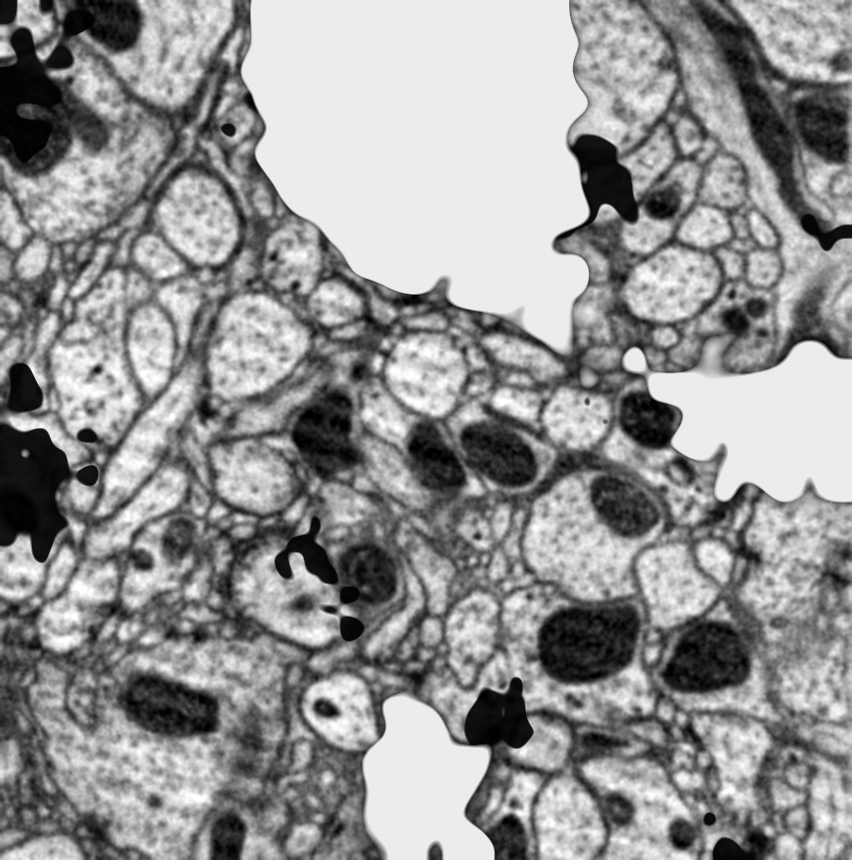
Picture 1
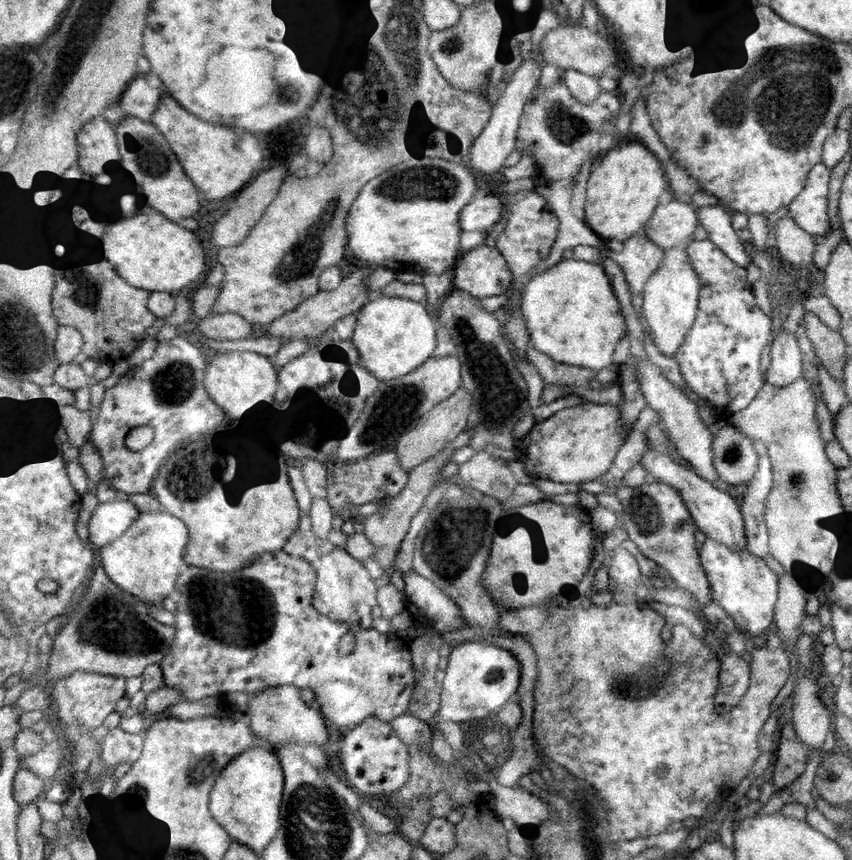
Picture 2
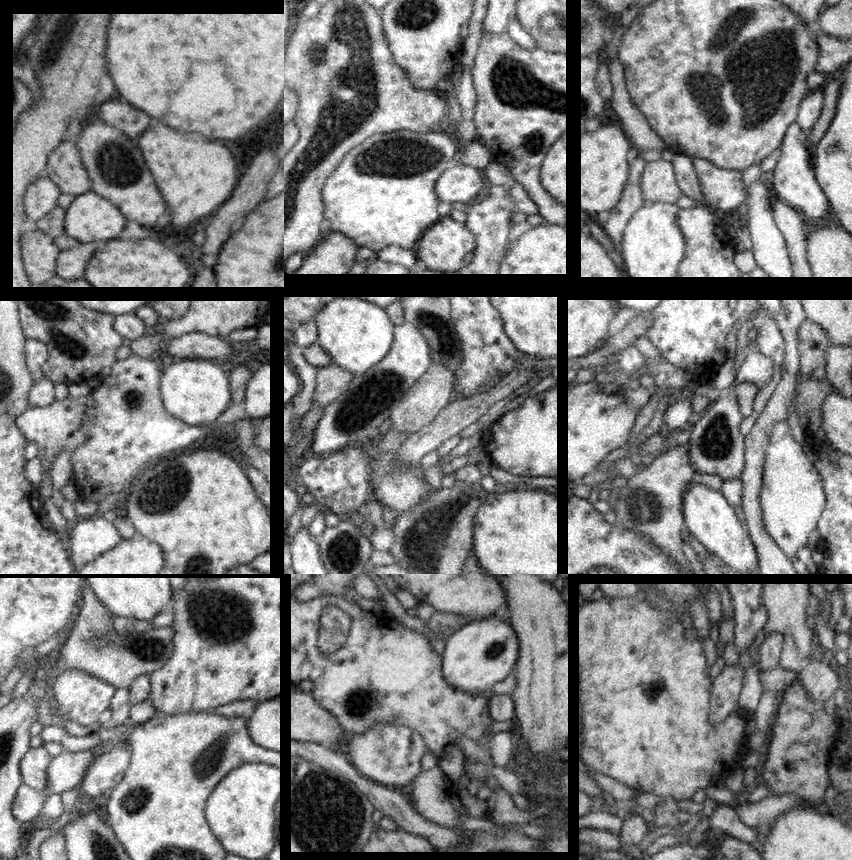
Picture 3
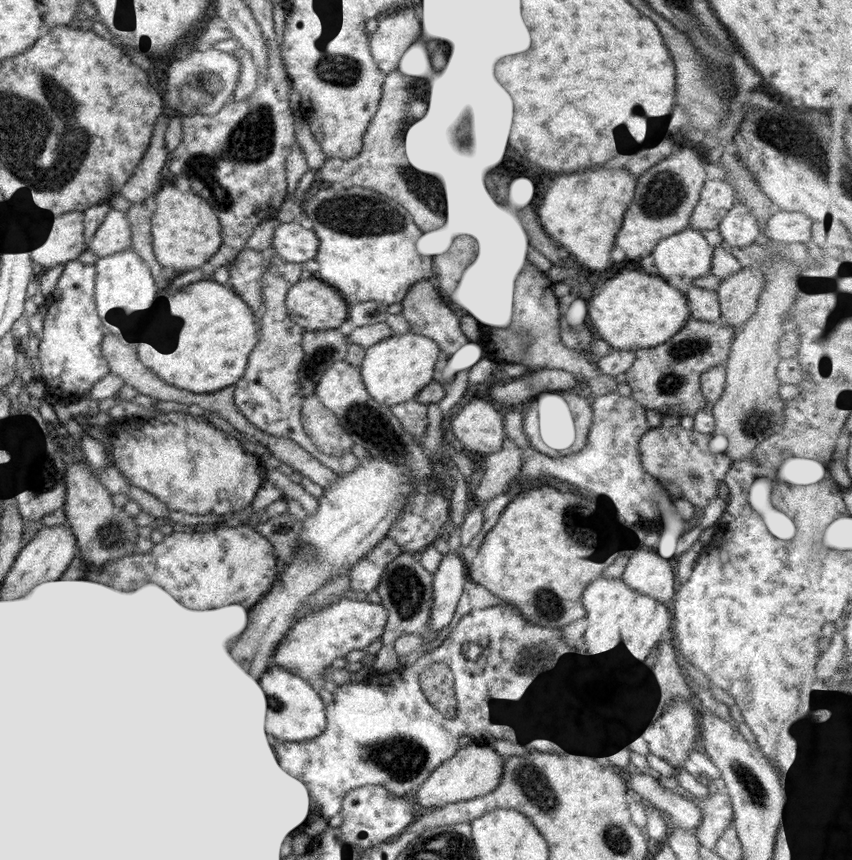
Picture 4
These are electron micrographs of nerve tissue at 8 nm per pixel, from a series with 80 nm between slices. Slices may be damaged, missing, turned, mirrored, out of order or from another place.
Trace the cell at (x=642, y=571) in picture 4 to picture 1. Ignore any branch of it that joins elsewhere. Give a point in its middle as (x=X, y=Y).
(x=714, y=556)

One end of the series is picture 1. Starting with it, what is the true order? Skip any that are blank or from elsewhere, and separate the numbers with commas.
1, 2, 3, 4

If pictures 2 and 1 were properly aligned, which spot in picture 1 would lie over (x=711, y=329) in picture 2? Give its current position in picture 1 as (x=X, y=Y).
(x=110, y=359)

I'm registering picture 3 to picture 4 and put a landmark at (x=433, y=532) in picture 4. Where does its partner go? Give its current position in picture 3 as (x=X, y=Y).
(x=317, y=495)

